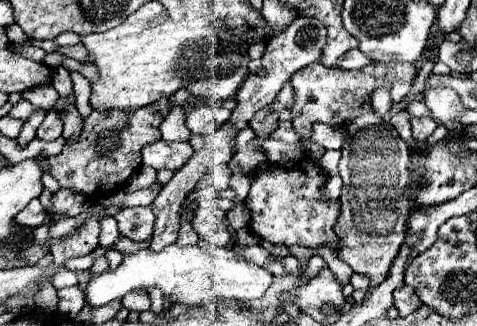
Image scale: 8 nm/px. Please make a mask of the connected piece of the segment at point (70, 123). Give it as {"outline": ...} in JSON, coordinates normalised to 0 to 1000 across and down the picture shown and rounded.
{"outline":[[[140,325],[136,331],[145,344],[140,368],[136,368],[136,393],[132,393],[132,423],[145,423],[145,417],[161,417],[166,411],[166,387],[174,380],[174,362],[166,356],[161,331],[157,325]]]}

